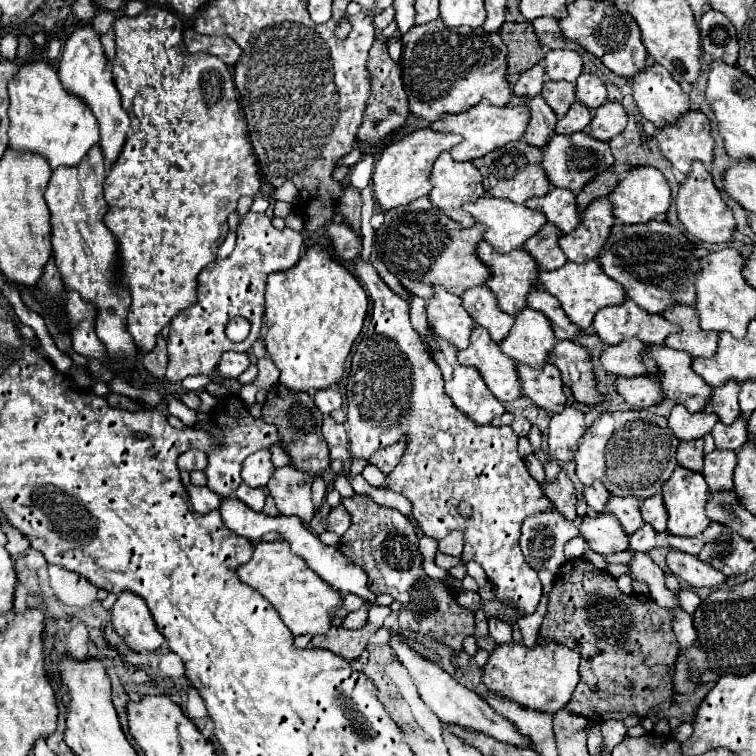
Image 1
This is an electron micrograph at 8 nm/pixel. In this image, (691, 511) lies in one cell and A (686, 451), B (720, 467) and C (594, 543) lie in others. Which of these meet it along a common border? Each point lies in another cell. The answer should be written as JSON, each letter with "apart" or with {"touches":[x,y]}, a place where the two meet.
{"A":{"touches":[689,469]},"B":{"touches":[705,482]},"C":"apart"}

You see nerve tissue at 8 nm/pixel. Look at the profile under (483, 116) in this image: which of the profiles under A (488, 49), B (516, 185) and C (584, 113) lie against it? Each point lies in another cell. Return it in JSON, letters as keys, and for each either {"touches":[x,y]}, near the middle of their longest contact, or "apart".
{"A":{"touches":[469,108]},"B":{"touches":[497,148]},"C":"apart"}

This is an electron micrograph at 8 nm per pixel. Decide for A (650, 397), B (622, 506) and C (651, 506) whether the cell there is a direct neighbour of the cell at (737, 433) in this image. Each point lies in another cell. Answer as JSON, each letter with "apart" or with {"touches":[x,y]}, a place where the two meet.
{"A":"apart","B":"apart","C":"apart"}

